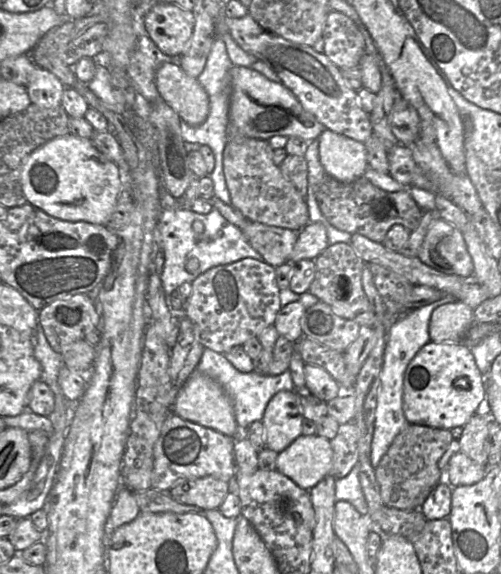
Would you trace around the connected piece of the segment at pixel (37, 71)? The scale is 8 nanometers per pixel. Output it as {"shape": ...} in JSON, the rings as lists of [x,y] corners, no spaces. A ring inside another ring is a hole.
{"shape":[[[36,66],[26,88],[31,104],[52,109],[61,105],[65,87],[56,75]]]}

